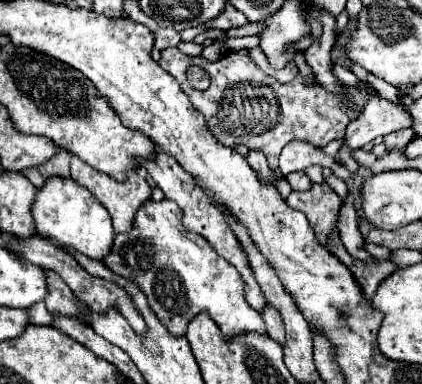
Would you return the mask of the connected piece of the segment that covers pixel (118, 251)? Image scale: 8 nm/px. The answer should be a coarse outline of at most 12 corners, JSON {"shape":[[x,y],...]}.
{"shape":[[144,202],[104,264],[136,280],[176,336],[208,312],[224,336],[266,332],[244,280]]}

